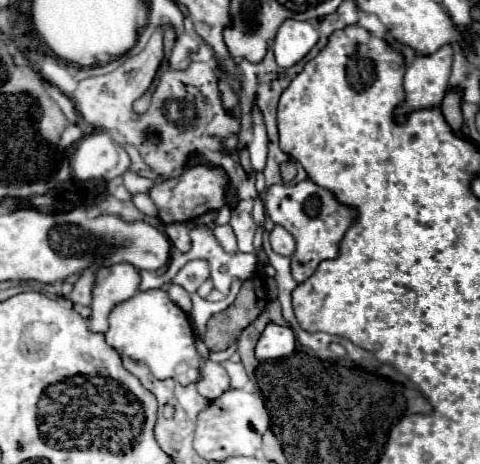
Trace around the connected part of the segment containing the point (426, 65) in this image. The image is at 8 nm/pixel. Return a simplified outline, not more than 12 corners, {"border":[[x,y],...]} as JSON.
{"border":[[453,47],[415,57],[403,79],[397,125],[413,111],[441,105]]}

